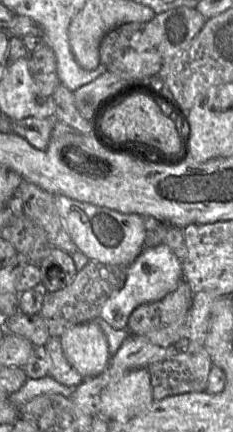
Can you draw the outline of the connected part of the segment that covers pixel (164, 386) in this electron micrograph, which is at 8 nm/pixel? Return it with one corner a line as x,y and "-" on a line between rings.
205,349
149,365
153,401
173,395
205,392
212,366

